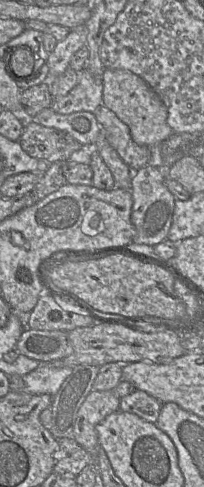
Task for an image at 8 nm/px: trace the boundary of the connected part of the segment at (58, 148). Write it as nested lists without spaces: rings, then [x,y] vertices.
[[[36,121],[23,128],[20,145],[31,157],[50,163],[68,161],[70,156],[82,146],[70,134]]]

